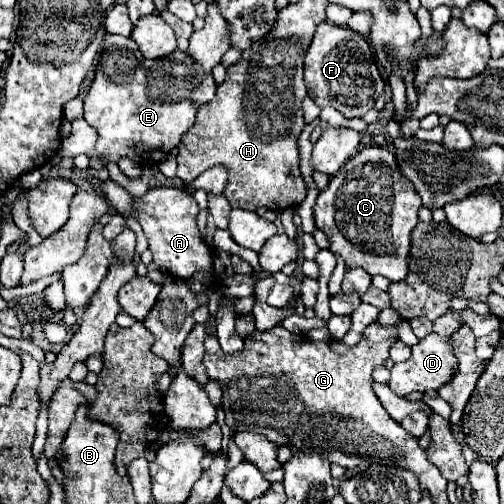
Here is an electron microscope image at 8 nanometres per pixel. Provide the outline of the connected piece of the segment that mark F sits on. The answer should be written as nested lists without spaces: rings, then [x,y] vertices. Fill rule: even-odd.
[[[333,23],[317,25],[311,47],[307,51],[305,83],[309,97],[315,101],[315,105],[319,107],[331,105],[347,119],[363,117],[369,109],[373,109],[377,97],[385,89],[385,81],[375,61],[371,61],[369,43],[359,33],[347,27],[337,27]],[[355,55],[359,57],[357,61]]]

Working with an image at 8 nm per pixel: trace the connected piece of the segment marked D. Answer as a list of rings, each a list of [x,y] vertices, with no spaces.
[[[435,333],[427,335],[425,339],[421,339],[411,353],[411,359],[405,363],[395,363],[391,367],[391,379],[389,379],[389,387],[397,393],[397,395],[409,395],[413,391],[425,393],[425,391],[437,391],[443,383],[447,383],[451,379],[451,375],[457,371],[455,369],[455,355],[453,355],[453,345],[449,337],[439,337]]]

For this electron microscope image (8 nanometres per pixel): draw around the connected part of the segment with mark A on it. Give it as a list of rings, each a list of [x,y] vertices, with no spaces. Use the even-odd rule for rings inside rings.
[[[111,179],[99,183],[99,193],[107,199],[107,203],[111,203],[111,207],[119,215],[131,215],[141,223],[145,237],[149,239],[153,263],[163,273],[179,277],[179,279],[191,279],[191,275],[197,271],[207,271],[207,273],[213,271],[211,267],[213,253],[205,245],[199,233],[197,217],[195,217],[199,213],[199,205],[193,197],[189,197],[177,187],[155,187],[155,189],[149,189],[141,197],[133,197],[129,195],[127,189],[123,189],[119,183]]]

